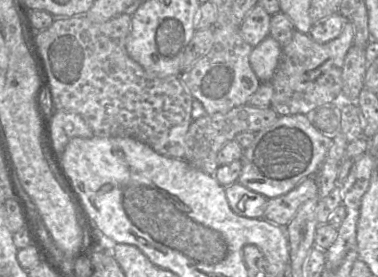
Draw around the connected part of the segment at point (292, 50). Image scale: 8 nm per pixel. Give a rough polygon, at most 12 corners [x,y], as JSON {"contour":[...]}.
{"contour":[[354,28],[318,43],[295,31],[271,79],[271,108],[305,114],[342,99]]}

